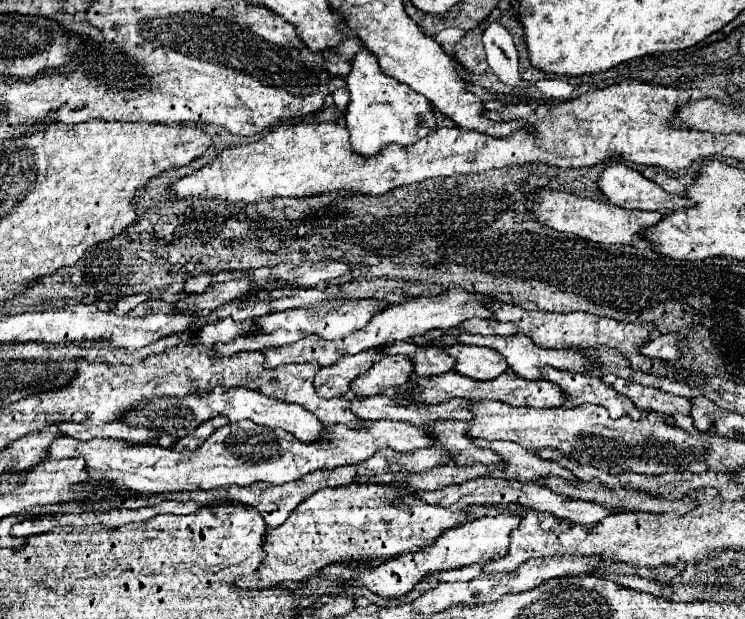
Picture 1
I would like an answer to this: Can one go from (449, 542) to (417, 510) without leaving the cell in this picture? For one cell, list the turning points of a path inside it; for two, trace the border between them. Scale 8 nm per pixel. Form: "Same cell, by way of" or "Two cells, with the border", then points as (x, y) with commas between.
Two cells, with the border (419, 551), (435, 543), (436, 539), (439, 539), (445, 530), (468, 522)

